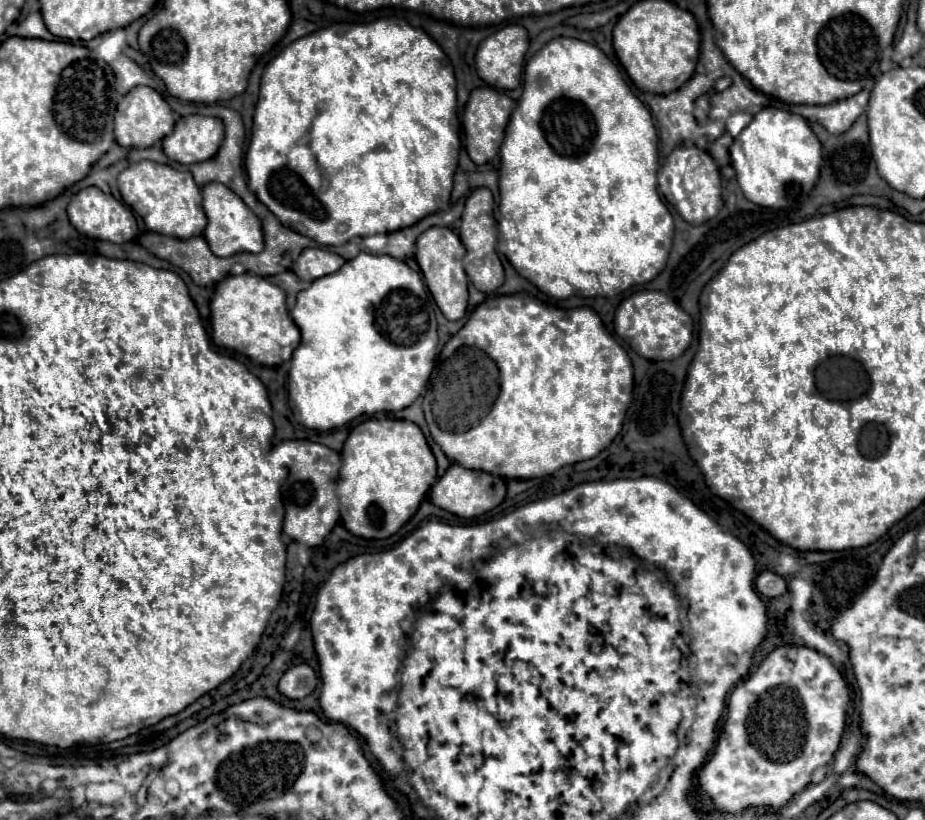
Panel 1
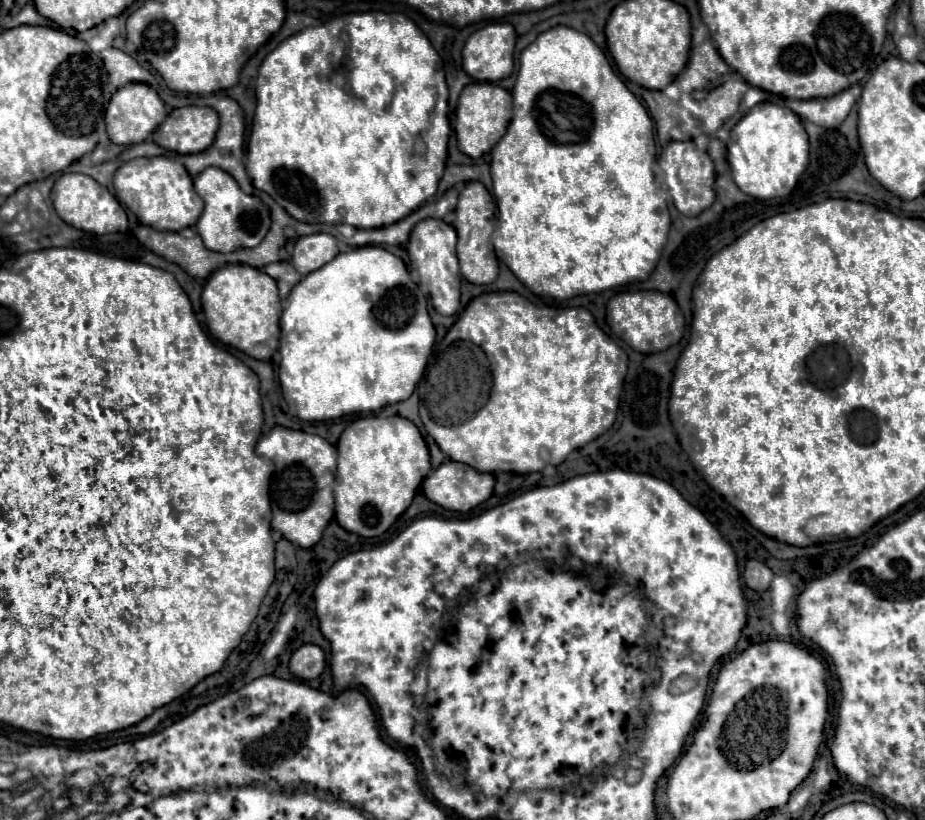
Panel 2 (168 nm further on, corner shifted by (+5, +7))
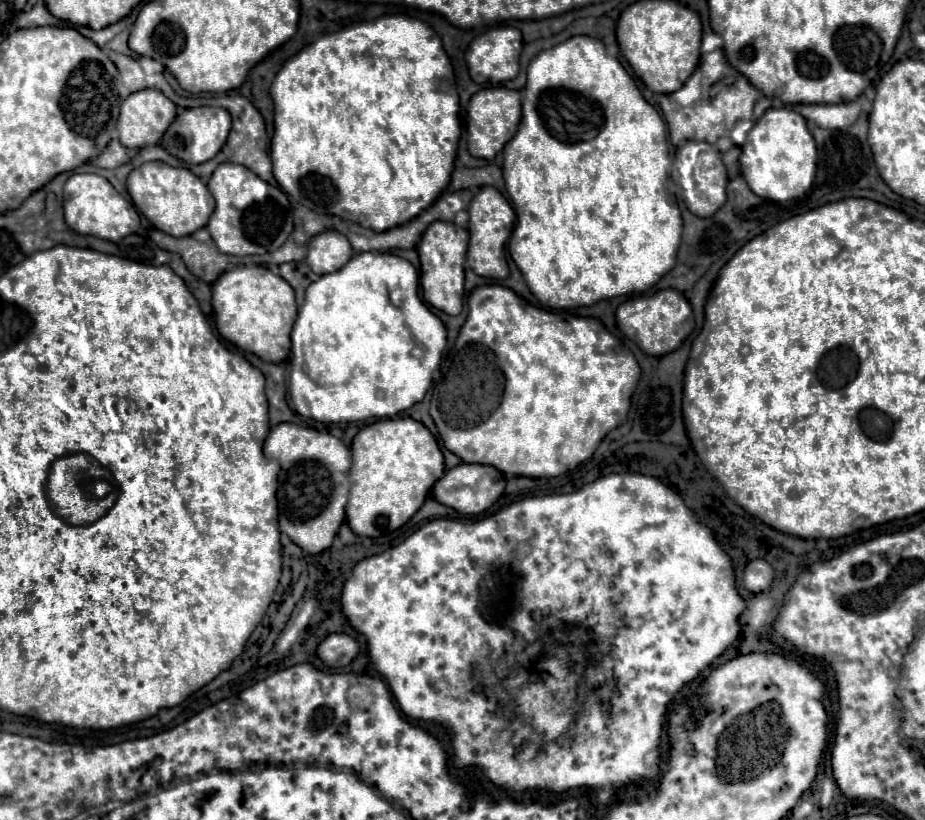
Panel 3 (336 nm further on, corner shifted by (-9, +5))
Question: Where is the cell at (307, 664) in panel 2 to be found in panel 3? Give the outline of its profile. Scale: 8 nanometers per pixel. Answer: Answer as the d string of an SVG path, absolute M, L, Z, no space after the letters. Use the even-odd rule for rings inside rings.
M329 634L317 648L319 658L329 664L343 668L359 654L359 642L349 634Z

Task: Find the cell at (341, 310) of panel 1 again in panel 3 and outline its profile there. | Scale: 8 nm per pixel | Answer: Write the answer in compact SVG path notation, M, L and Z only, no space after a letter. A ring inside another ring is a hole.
M355 254L341 270L309 284L293 332L289 393L294 410L325 424L393 418L421 402L433 382L441 381L440 363L447 344L443 322L419 296L419 276L409 260L393 254Z

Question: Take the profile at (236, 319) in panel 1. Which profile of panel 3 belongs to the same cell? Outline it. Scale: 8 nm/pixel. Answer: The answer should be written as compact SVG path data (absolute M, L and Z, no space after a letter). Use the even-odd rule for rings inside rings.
M239 266L223 272L213 282L211 296L217 332L245 352L259 356L263 362L279 364L291 352L291 326L297 316L295 292L277 274L265 266Z

